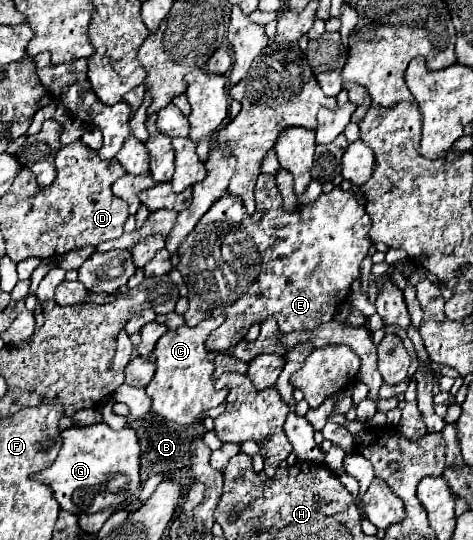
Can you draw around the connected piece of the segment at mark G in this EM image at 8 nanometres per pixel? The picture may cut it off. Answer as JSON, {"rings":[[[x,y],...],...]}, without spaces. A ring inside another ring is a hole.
{"rings":[[[96,423],[90,427],[64,429],[60,437],[62,437],[62,449],[56,461],[50,467],[38,471],[34,477],[36,481],[52,489],[54,499],[64,511],[72,511],[74,515],[88,515],[108,507],[126,507],[136,499],[136,491],[140,489],[142,479],[140,479],[140,445],[138,445],[136,431],[132,427],[114,431],[106,423]]]}

